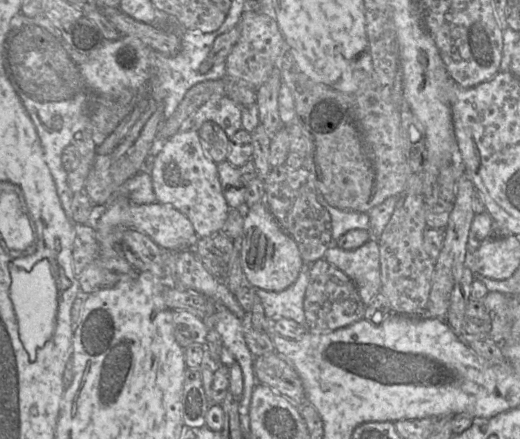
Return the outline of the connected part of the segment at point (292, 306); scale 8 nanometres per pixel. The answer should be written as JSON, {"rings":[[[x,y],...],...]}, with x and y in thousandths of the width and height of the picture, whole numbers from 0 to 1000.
{"rings":[[[585,599],[569,640],[544,663],[490,658],[513,724],[552,724],[587,740],[585,677],[596,633],[596,604]]]}

